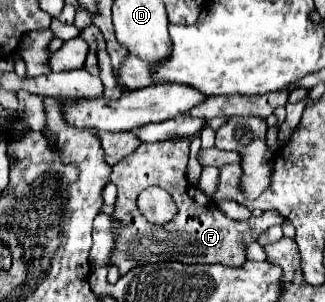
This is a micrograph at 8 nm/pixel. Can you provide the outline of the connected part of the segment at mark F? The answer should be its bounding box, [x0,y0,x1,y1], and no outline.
[109,138,283,274]

